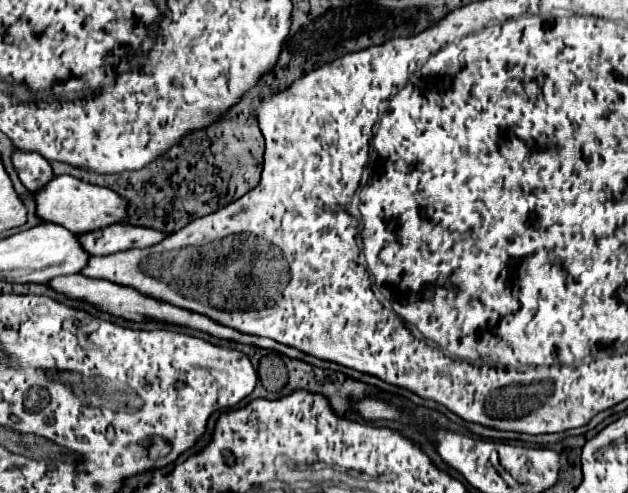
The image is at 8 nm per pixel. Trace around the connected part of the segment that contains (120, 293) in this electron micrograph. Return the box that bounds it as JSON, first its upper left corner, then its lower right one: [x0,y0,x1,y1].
[51,273,343,371]

